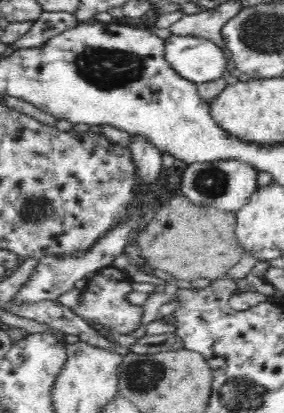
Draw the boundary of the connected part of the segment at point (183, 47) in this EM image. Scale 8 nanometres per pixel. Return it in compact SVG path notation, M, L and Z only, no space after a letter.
M171 35L165 39L165 59L181 77L196 84L221 79L227 71L223 49L210 39Z

